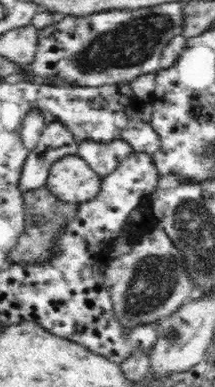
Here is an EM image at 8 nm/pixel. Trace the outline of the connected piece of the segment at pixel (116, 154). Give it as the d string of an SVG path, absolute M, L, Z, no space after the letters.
M115 139L110 143L82 141L77 155L85 159L93 171L105 177L113 173L119 163L132 152L135 150L129 142Z

